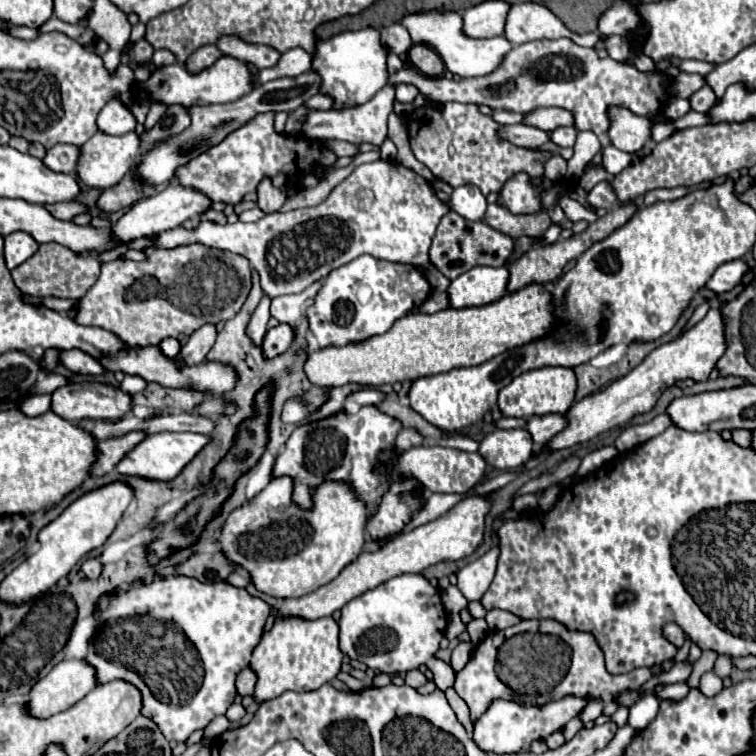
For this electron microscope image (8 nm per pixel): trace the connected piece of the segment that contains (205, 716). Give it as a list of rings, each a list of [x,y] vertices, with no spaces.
[[[191,577],[157,579],[149,585],[135,581],[127,591],[117,589],[103,595],[97,607],[101,627],[85,657],[97,669],[97,683],[103,685],[111,679],[135,683],[143,693],[141,713],[155,719],[163,735],[177,743],[183,743],[193,731],[203,729],[213,717],[225,715],[237,695],[235,677],[249,665],[251,653],[257,647],[263,625],[271,613],[271,607],[263,599],[251,597],[245,589],[231,587],[223,581],[201,583]]]

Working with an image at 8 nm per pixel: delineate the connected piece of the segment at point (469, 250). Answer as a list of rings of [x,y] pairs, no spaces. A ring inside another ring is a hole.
[[[449,211],[437,227],[429,255],[431,255],[431,263],[445,277],[455,279],[461,273],[469,271],[471,267],[477,267],[477,265],[501,267],[501,265],[505,265],[511,251],[513,251],[513,239],[509,239],[507,235],[491,229],[489,225],[485,225],[481,221],[467,221],[461,215],[457,215],[455,211]]]

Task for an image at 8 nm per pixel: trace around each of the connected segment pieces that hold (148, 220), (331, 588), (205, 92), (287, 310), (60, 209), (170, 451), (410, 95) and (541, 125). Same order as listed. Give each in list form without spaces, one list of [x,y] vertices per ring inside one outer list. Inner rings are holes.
[[[173,183],[165,191],[159,191],[157,195],[135,203],[131,211],[123,215],[119,221],[115,221],[111,227],[115,227],[115,235],[119,235],[119,239],[137,239],[143,235],[151,235],[155,231],[167,231],[167,229],[179,227],[183,221],[189,221],[189,219],[199,219],[205,211],[211,209],[211,203],[213,201],[205,193]]]
[[[469,495],[435,521],[429,521],[421,527],[415,527],[409,533],[399,535],[397,539],[389,541],[373,553],[363,551],[355,563],[349,563],[331,583],[319,587],[319,591],[313,591],[311,595],[303,595],[299,599],[285,599],[277,607],[277,617],[301,617],[307,621],[331,617],[333,611],[341,609],[347,601],[363,595],[365,591],[375,589],[377,585],[397,575],[421,573],[423,569],[441,561],[461,561],[475,553],[475,549],[481,545],[485,537],[485,517],[489,511],[491,501],[487,495]]]
[[[221,57],[213,67],[207,71],[201,71],[199,75],[189,75],[183,65],[177,61],[173,65],[157,67],[151,71],[149,79],[145,83],[133,83],[131,93],[135,99],[139,99],[141,93],[147,95],[149,101],[159,101],[163,105],[173,105],[173,103],[187,103],[187,106],[202,106],[209,104],[223,104],[235,101],[243,95],[250,93],[253,87],[253,75],[247,71],[245,61],[235,59],[235,57]]]
[[[322,280],[316,281],[305,293],[299,295],[281,295],[275,297],[271,301],[271,315],[279,321],[279,323],[287,323],[287,325],[295,325],[301,315],[305,313],[307,307],[307,299],[311,299],[316,295],[317,291],[321,288]]]
[[[63,201],[63,203],[45,205],[45,207],[47,211],[51,211],[51,215],[55,215],[55,219],[61,219],[61,221],[71,221],[75,215],[87,211],[87,207],[79,201]]]
[[[155,433],[155,435],[149,435],[143,443],[139,443],[139,447],[131,451],[131,455],[123,457],[117,465],[117,471],[129,477],[141,477],[151,481],[171,481],[193,461],[193,457],[209,441],[211,441],[209,435],[199,435],[199,433]]]
[[[399,83],[397,89],[395,89],[395,99],[399,103],[411,103],[417,95],[419,95],[417,87],[415,85],[409,85],[409,83]]]
[[[539,107],[539,109],[533,109],[533,111],[525,113],[523,125],[537,127],[541,131],[551,133],[557,127],[573,125],[573,123],[571,123],[571,113],[569,111],[563,111],[559,107]]]

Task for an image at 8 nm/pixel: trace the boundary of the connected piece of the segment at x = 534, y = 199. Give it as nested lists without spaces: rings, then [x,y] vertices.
[[[521,171],[505,181],[505,185],[499,191],[497,203],[513,215],[533,215],[543,211],[541,195],[551,185],[553,183],[545,177],[539,183],[535,183],[525,171]]]

